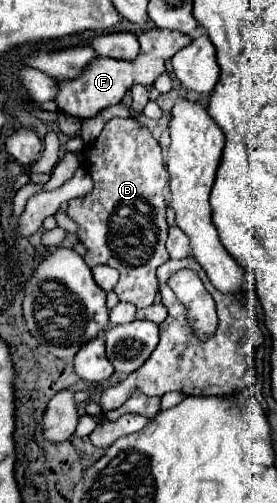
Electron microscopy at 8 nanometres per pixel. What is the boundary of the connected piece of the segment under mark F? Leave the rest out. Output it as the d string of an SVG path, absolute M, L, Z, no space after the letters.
M146 29L140 33L140 55L136 55L134 61L116 61L108 57L94 57L88 67L70 81L58 81L58 95L56 95L56 105L60 113L78 117L78 119L90 119L102 109L116 105L122 101L126 91L132 85L144 85L150 87L154 85L156 77L166 71L166 61L182 47L186 47L192 39L180 31L164 31L164 29Z

